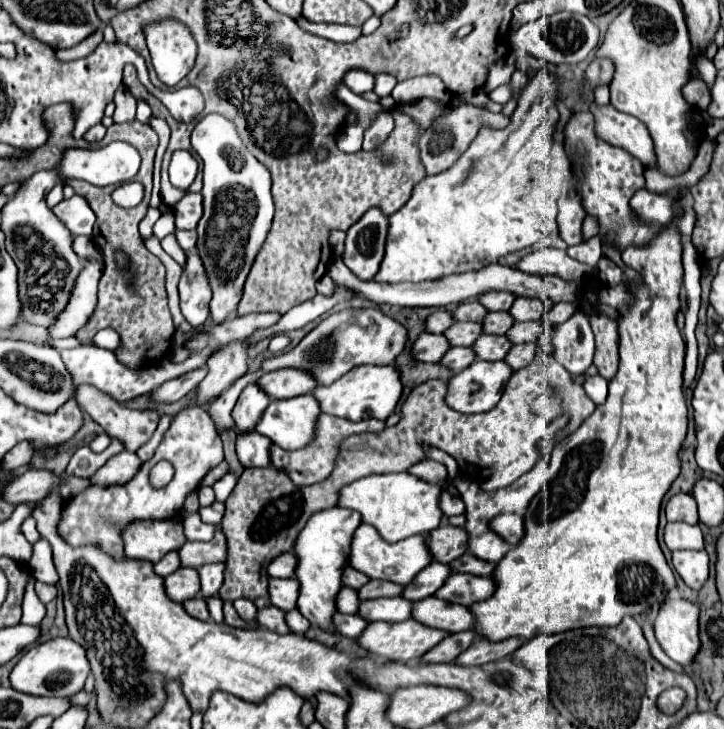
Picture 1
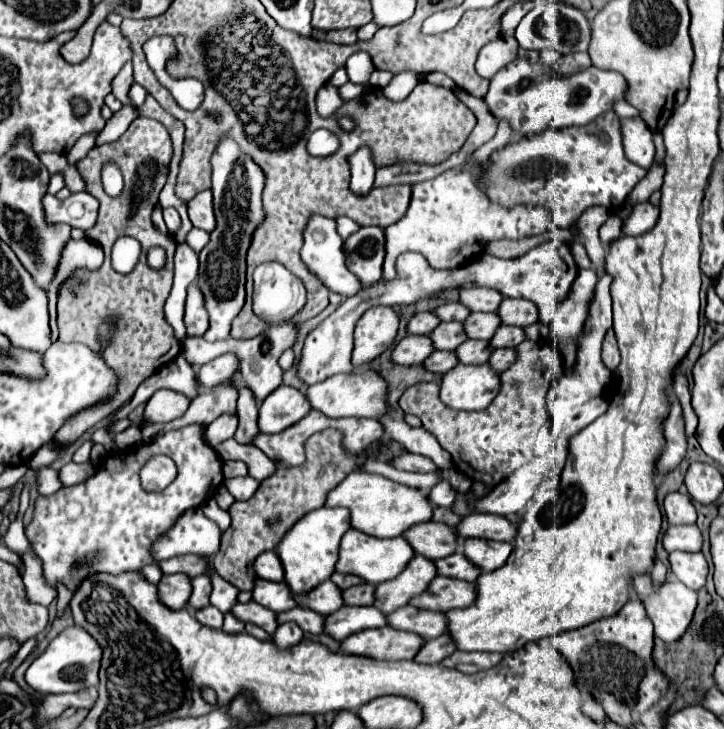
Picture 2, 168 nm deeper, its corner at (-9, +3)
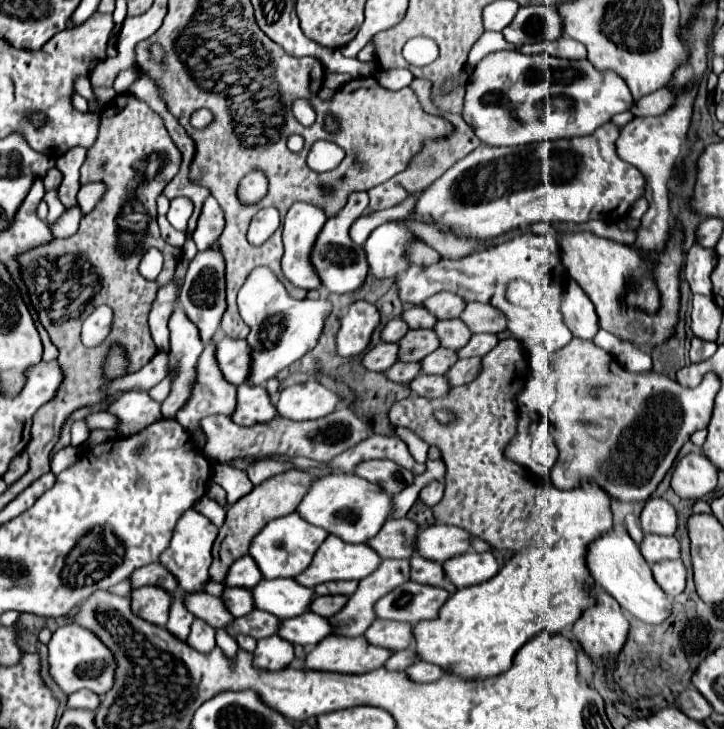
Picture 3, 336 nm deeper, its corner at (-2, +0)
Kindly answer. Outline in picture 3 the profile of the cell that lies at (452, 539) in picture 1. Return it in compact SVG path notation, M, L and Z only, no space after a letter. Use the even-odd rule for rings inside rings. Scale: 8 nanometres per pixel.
M407 517L403 519L391 519L389 523L383 525L383 529L367 541L369 547L375 547L375 551L381 557L395 557L395 559L411 559L417 549L415 549L415 539L417 539L417 529L419 525Z

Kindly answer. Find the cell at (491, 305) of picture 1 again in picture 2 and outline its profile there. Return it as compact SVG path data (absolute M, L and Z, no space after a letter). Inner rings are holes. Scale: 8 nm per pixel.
M460 288L458 302L464 304L470 312L494 312L502 302L502 294L492 288Z

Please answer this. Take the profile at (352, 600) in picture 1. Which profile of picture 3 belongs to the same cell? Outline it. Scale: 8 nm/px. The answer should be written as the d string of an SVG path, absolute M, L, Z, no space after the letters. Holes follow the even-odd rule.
M263 579L253 587L253 599L255 607L273 613L279 619L291 619L309 611L315 593L309 587L299 585L295 579Z

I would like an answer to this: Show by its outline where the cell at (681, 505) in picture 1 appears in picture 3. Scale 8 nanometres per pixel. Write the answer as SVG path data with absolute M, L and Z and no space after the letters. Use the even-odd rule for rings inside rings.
M651 497L641 511L641 529L645 533L673 535L677 529L675 507L661 497Z

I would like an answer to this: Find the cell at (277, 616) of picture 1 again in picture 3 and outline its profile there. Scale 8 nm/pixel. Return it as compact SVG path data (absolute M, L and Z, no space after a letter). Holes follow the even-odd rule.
M191 593L191 595L187 595L185 603L187 603L187 609L195 617L207 621L215 629L227 627L227 623L235 621L231 611L227 611L227 605L223 603L223 599L213 597L209 593Z

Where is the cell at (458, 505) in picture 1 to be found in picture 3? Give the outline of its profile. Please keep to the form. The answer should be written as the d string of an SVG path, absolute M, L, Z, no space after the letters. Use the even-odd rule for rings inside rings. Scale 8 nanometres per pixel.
M433 481L433 483L429 483L427 487L423 487L419 499L421 499L427 507L433 507L433 505L437 505L437 503L441 501L443 489L445 489L445 485L443 485L441 481Z

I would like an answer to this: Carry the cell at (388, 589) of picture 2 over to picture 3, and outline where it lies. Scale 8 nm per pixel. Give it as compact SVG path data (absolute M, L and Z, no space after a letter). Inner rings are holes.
M385 559L375 573L371 573L369 577L359 581L355 595L351 595L347 605L337 615L331 617L335 635L349 635L349 637L363 635L363 631L367 631L367 627L375 621L375 603L383 595L387 595L387 591L393 591L395 587L399 587L399 583L407 583L409 579L411 579L411 565L407 559Z

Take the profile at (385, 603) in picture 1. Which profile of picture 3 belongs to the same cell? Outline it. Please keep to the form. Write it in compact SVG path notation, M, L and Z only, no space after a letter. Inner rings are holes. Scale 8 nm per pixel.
M307 611L299 617L281 621L281 629L279 629L279 637L287 639L293 645L299 643L309 649L315 647L321 639L325 639L329 635L333 635L331 621L323 619L321 615L315 615L313 611Z

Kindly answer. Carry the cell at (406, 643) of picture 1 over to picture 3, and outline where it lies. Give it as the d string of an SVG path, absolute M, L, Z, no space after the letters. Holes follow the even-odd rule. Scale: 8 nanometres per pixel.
M329 635L307 653L305 667L337 673L367 673L371 669L385 667L391 655L393 651L379 651L379 647L367 647L367 643L363 643L363 635Z

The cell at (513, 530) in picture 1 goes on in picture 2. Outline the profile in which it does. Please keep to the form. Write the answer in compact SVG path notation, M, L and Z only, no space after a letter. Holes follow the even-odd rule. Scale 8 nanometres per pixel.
M470 514L454 528L460 540L486 538L494 542L510 542L516 536L516 526L500 514Z

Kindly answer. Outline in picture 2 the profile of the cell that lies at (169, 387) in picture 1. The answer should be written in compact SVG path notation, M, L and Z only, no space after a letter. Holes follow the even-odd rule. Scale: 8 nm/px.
M226 352L208 364L204 364L198 370L198 380L202 380L202 388L214 388L216 384L224 384L232 380L240 372L238 356L232 352Z

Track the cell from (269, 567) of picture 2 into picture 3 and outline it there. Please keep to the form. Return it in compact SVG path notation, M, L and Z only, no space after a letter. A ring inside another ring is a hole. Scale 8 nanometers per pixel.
M245 555L231 565L225 585L251 589L251 587L255 587L255 583L259 583L259 579L263 579L263 575L259 575L259 567L255 567L255 561L251 561L249 555Z

